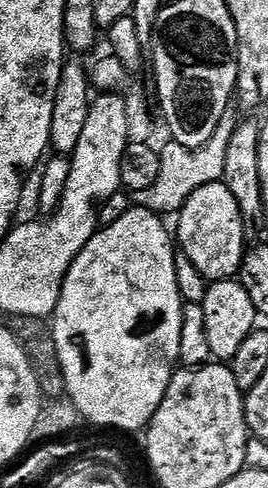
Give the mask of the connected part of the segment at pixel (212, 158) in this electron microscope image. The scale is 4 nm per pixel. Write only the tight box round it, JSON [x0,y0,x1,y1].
[133,97,242,215]

